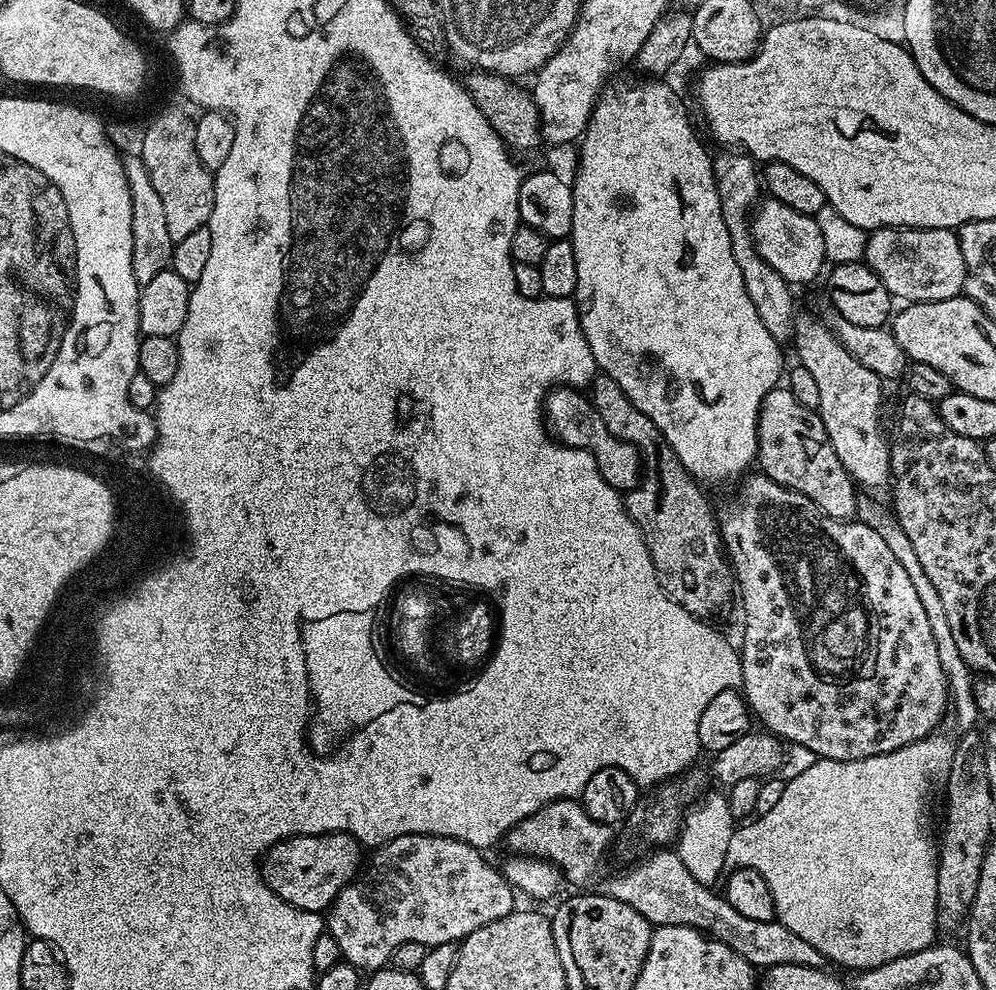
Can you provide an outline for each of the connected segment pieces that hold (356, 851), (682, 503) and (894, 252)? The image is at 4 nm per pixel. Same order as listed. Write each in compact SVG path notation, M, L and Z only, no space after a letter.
M323 832L321 836L290 836L269 848L260 860L264 884L290 906L323 913L338 893L356 879L362 868L362 845L347 832Z
M600 374L593 379L590 385L590 399L598 410L602 422L606 422L606 430L610 430L610 434L617 440L625 440L628 444L634 445L640 452L642 461L640 482L624 496L624 506L638 526L646 542L646 550L650 550L650 562L654 562L654 574L658 574L662 590L666 590L668 597L678 602L682 610L701 618L712 618L715 612L723 610L724 603L727 602L731 592L733 595L734 588L730 583L730 564L722 547L718 516L714 508L712 512L707 498L704 497L705 489L688 473L686 466L678 462L678 454L674 454L674 450L666 442L658 426L654 426L654 422L650 422L650 418L646 418L646 414L642 414L642 410L638 410L638 406L634 406L630 398L626 398L624 391L609 376Z
M877 228L867 233L863 263L868 265L878 278L882 278L882 286L886 286L888 293L897 301L905 303L920 303L922 301L944 301L946 298L956 297L963 293L965 282L965 259L962 258L959 235L953 229L947 228Z

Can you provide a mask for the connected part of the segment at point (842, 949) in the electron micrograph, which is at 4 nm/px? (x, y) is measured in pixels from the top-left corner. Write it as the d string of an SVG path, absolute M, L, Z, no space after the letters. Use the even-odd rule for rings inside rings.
M861 495L856 502L855 519L882 534L894 558L898 558L898 563L906 569L906 575L926 609L930 630L934 630L934 642L938 642L938 658L946 674L950 714L945 715L943 724L939 724L925 740L916 740L890 754L861 760L813 759L809 768L802 769L792 781L789 779L785 783L782 798L778 798L773 808L735 829L725 858L729 869L758 870L758 874L766 878L766 886L770 886L770 894L774 894L775 919L786 926L786 930L794 930L798 938L810 942L814 950L824 955L825 961L832 963L833 960L851 970L877 968L886 962L894 962L894 958L932 947L937 939L938 848L934 843L934 832L932 836L928 829L928 795L932 792L932 780L939 776L941 779L942 770L950 766L962 733L973 731L978 721L974 672L962 654L958 654L958 646L954 646L954 634L950 634L950 622L946 622L942 598L938 598L934 582L926 578L926 570L922 570L922 562L918 562L918 554L914 554L914 546L910 538L906 538L902 526L876 500L879 499Z

